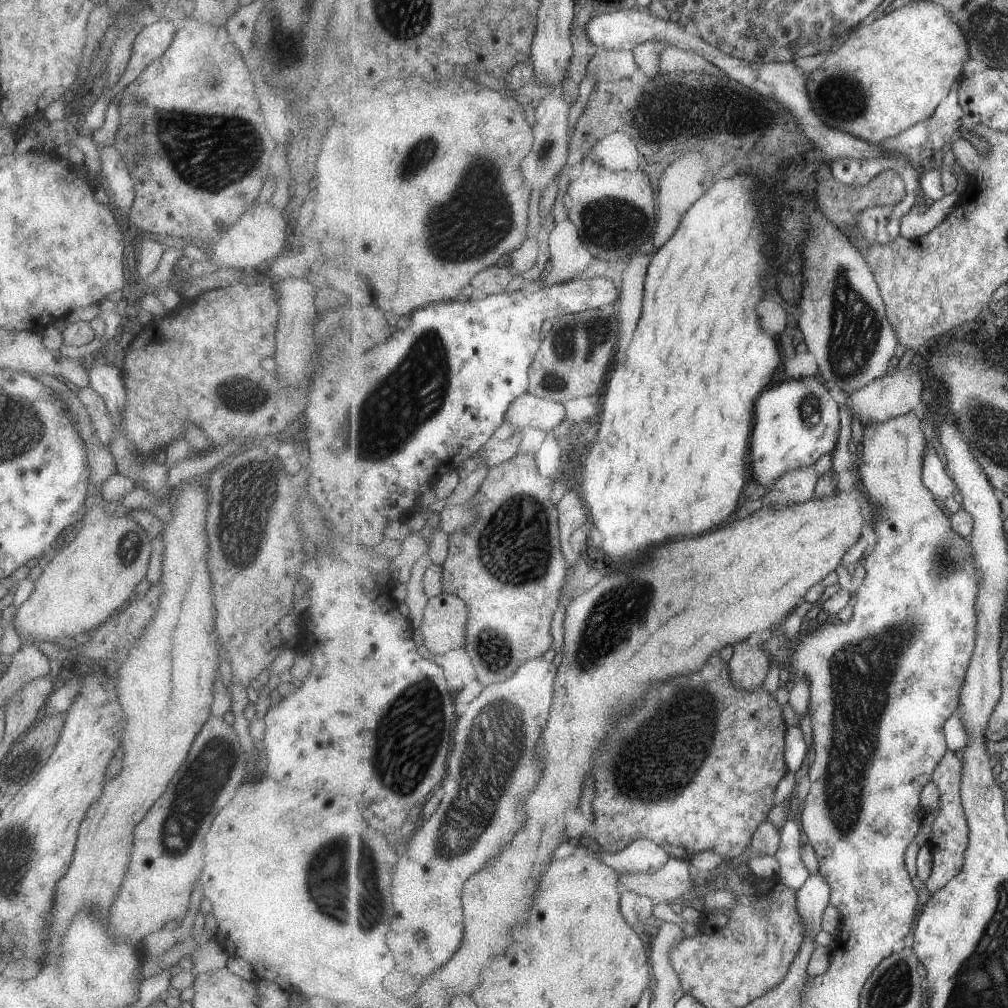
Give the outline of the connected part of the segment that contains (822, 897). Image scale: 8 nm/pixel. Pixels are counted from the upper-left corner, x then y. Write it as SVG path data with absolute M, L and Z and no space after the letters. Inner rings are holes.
M820 872L811 874L797 891L798 909L804 922L805 934L810 931L810 936L814 937L823 930L823 914L825 908L831 905L831 895L831 885Z

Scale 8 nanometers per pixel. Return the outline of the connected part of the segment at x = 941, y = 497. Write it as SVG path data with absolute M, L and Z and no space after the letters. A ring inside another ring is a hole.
M929 437L926 438L927 449L924 457L924 483L929 490L936 496L936 501L939 506L944 506L945 498L952 496L955 492L955 486L953 486L954 479L949 478L935 446Z

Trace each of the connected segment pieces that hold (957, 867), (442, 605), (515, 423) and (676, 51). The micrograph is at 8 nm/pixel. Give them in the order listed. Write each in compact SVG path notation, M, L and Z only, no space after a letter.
M948 749L933 773L933 782L940 790L942 801L937 810L937 818L933 822L931 838L927 842L934 854L932 873L925 883L930 894L937 894L948 882L951 882L961 872L964 864L964 854L970 841L970 828L962 799L962 776L962 761L957 758L955 751Z
M443 592L439 596L428 599L420 627L426 648L437 656L446 655L453 649L465 649L468 644L467 630L469 616L470 612L467 603L455 595Z
M527 392L513 400L505 413L504 422L520 430L528 427L550 432L567 422L567 409L563 403Z
M666 45L660 54L658 71L661 73L705 71L713 76L721 76L723 72L718 66L711 64L706 58L693 51L686 51L673 45Z

